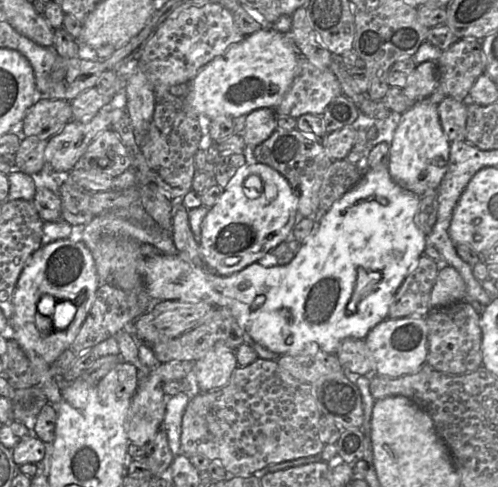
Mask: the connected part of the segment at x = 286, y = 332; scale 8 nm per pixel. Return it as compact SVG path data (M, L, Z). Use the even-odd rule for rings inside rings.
M366 168L361 180L333 204L320 223L316 222L313 233L290 263L264 267L255 262L228 276L202 270L178 254L158 254L146 259L145 286L149 295L157 300L204 301L228 308L248 338L277 355L296 356L318 351L335 354L342 340L365 339L374 326L389 318L388 312L395 293L424 255L428 244L428 236L415 222L419 204L420 196L398 185L388 168ZM358 267L380 272L381 280L358 303L357 311L353 313L348 311L347 305L356 286Z

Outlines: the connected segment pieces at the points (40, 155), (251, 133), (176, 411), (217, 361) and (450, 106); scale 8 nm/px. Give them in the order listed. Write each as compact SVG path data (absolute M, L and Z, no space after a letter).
M25 137L20 143L17 153L13 157L13 165L19 171L34 175L46 167L45 148L48 140L37 137Z
M272 108L252 111L244 119L242 132L248 150L254 150L268 139L277 128L277 114Z
M181 391L167 399L164 426L168 437L169 447L174 457L179 455L182 418L188 402L189 395L185 391Z
M215 346L193 363L200 392L213 391L225 386L237 367L235 350L226 346Z
M446 97L437 104L442 129L449 140L466 140L467 102Z

